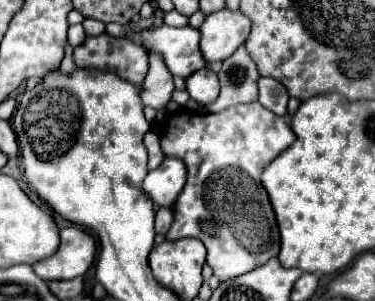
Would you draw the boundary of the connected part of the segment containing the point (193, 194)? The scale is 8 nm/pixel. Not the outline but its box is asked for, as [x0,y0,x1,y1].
[161,103,295,281]

